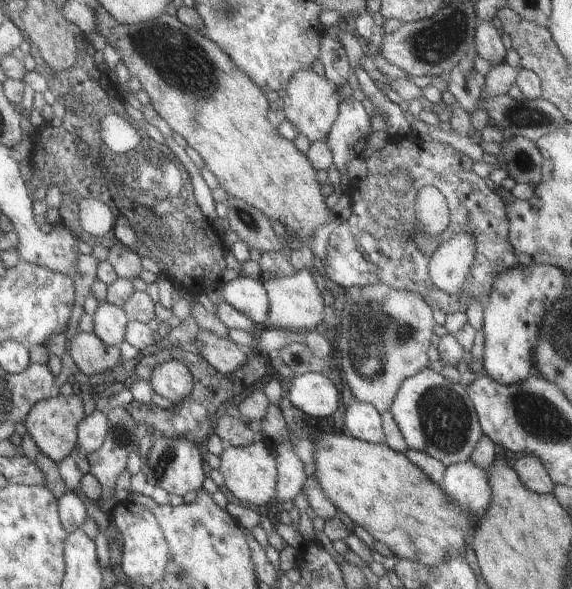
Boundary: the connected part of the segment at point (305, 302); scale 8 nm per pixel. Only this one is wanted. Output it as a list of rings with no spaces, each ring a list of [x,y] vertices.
[[[311,268],[295,270],[290,276],[262,278],[267,291],[269,311],[264,324],[273,328],[308,331],[322,323],[323,300],[317,288]]]

